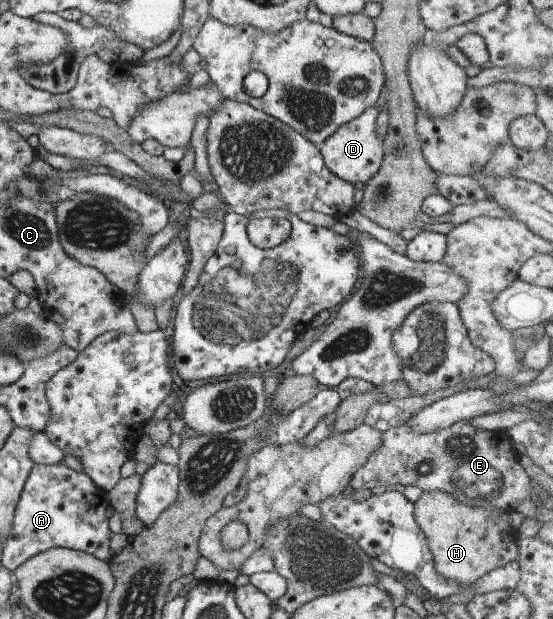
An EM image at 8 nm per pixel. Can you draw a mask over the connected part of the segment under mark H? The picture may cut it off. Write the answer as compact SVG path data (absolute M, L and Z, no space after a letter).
M435 490L435 491L423 491L422 496L418 498L415 502L415 517L416 522L420 525L420 528L423 530L425 537L427 538L430 550L433 554L435 569L438 573L442 576L445 576L448 580L456 581L460 585L472 584L477 578L480 578L482 575L489 573L492 569L504 566L509 562L517 560L519 556L519 546L518 546L518 529L514 528L511 525L511 515L512 511L506 509L500 509L498 506L495 505L488 505L485 506L470 506L470 504L464 504L464 500L458 499L457 493L450 493L444 492L443 490Z

